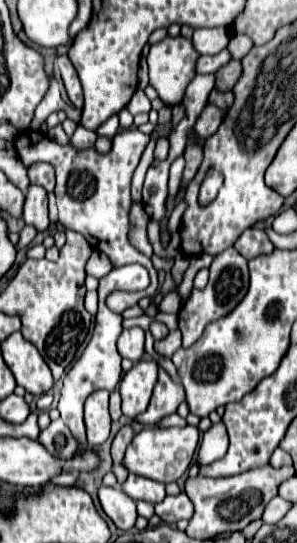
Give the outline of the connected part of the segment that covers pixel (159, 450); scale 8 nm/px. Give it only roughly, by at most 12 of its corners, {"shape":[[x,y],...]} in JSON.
{"shape":[[197,427],[145,429],[123,465],[171,483],[191,465]]}

